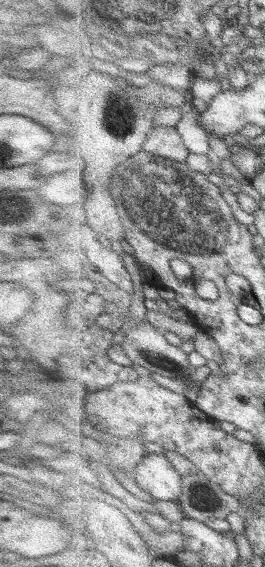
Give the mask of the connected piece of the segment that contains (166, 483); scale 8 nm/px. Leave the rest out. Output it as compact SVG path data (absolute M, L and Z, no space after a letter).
M164 453L142 459L136 469L136 482L158 501L178 501L183 494L184 477Z

